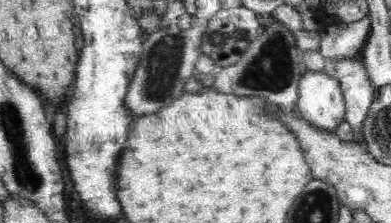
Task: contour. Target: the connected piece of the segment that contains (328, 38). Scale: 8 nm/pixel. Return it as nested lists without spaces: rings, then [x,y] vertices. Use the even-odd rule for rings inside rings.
[[[370,16],[339,29],[326,26],[318,31],[320,36],[319,52],[330,60],[341,60],[361,57],[362,48],[366,45],[370,31]]]

